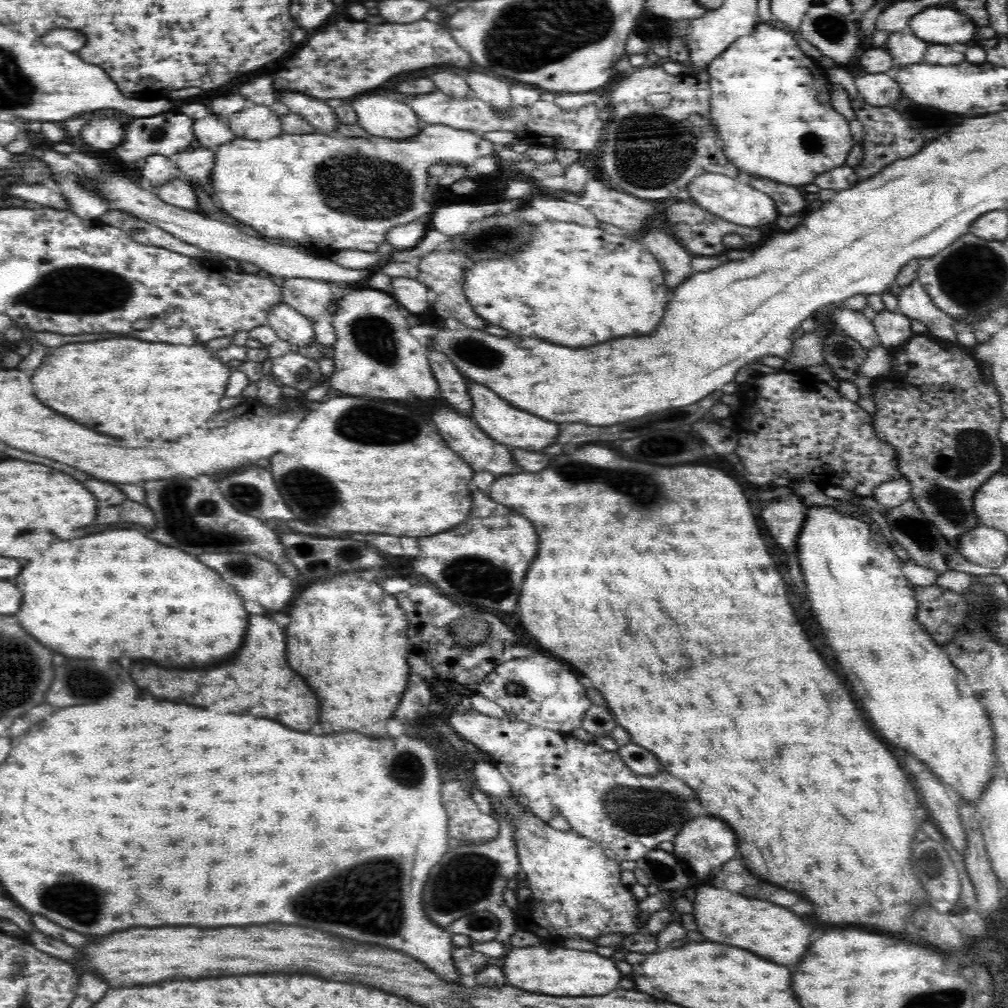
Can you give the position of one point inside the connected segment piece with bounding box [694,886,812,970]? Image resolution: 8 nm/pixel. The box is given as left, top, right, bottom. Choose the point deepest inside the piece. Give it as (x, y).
(779, 935)

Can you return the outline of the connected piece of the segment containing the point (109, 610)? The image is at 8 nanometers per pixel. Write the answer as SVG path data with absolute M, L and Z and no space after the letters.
M130 528L106 530L80 540L60 540L48 550L36 552L12 582L24 594L22 606L16 611L22 628L26 628L42 644L68 658L118 660L140 656L138 660L150 658L168 670L208 668L224 662L240 650L248 628L244 600L230 584L224 584L212 568L204 566L186 552L162 546Z

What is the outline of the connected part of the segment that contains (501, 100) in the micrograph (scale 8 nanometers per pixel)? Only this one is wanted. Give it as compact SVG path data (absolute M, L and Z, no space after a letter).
M470 70L465 76L466 83L474 91L474 97L491 104L499 114L504 114L512 108L510 82L506 79L496 79L490 75Z

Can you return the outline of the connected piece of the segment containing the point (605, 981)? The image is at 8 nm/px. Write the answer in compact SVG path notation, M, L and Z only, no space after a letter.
M514 947L507 952L503 968L508 984L549 996L600 996L616 990L620 982L620 972L610 958L572 948Z

